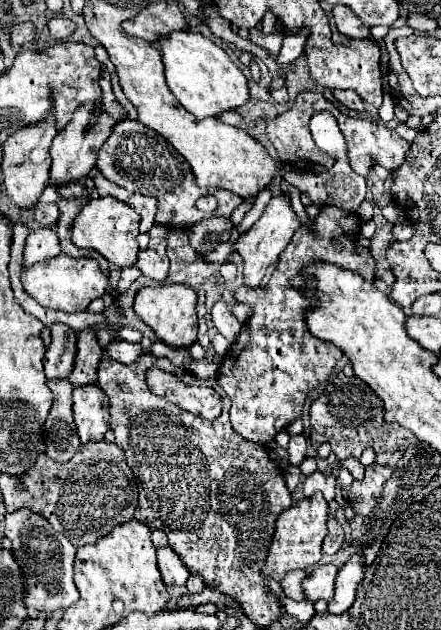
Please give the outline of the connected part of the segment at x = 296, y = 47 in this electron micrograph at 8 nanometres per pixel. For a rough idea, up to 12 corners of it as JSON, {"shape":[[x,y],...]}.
{"shape":[[306,31],[284,37],[278,63],[292,63],[302,55]]}

